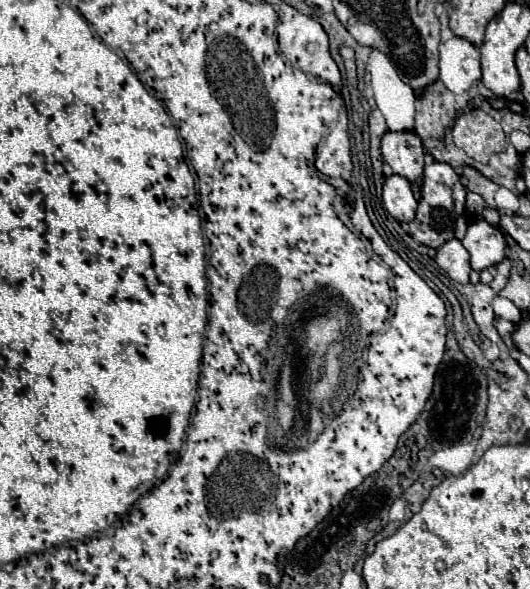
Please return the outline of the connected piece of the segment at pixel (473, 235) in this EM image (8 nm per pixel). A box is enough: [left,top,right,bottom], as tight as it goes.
[463,218,505,272]

